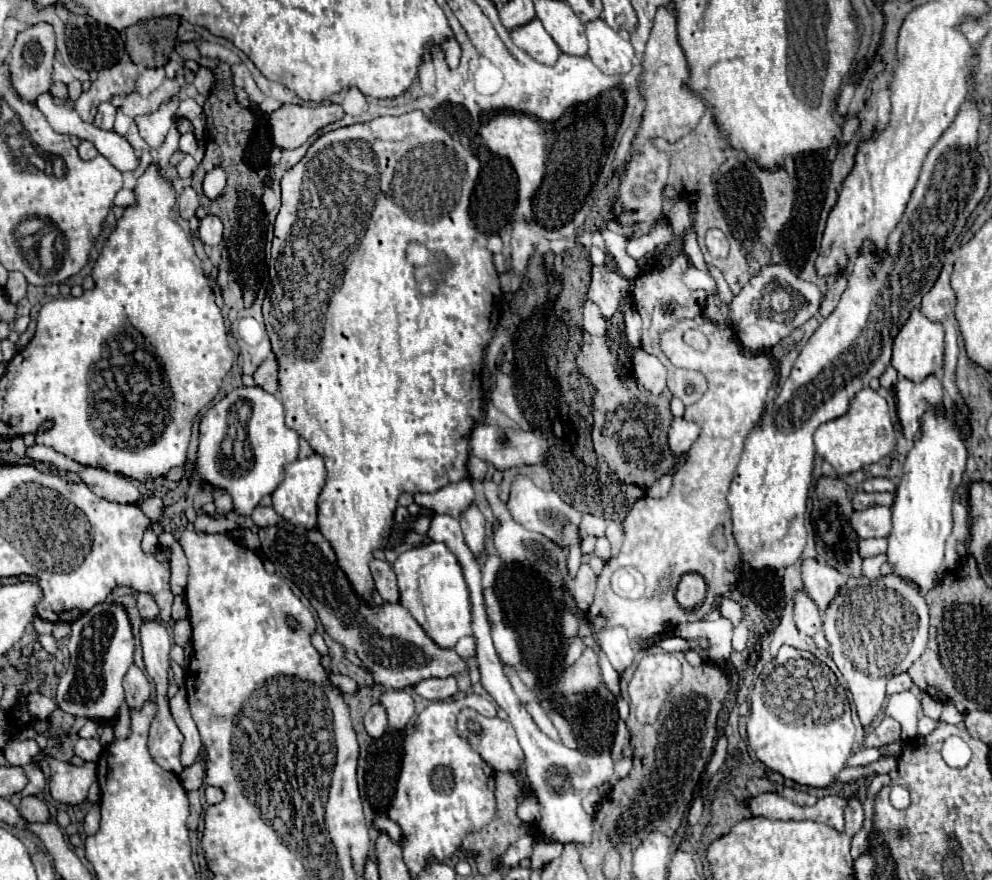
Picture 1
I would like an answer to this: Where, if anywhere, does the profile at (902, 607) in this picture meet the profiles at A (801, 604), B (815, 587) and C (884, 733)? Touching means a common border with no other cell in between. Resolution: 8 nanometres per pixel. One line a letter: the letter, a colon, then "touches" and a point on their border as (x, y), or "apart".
A: touches (822, 622)
B: touches (835, 597)
C: touches (874, 723)

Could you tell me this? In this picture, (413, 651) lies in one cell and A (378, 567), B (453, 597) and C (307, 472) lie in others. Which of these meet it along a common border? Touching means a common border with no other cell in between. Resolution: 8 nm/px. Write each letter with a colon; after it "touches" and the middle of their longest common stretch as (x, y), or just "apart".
A: touches (391, 602)
B: touches (423, 628)
C: touches (296, 525)

